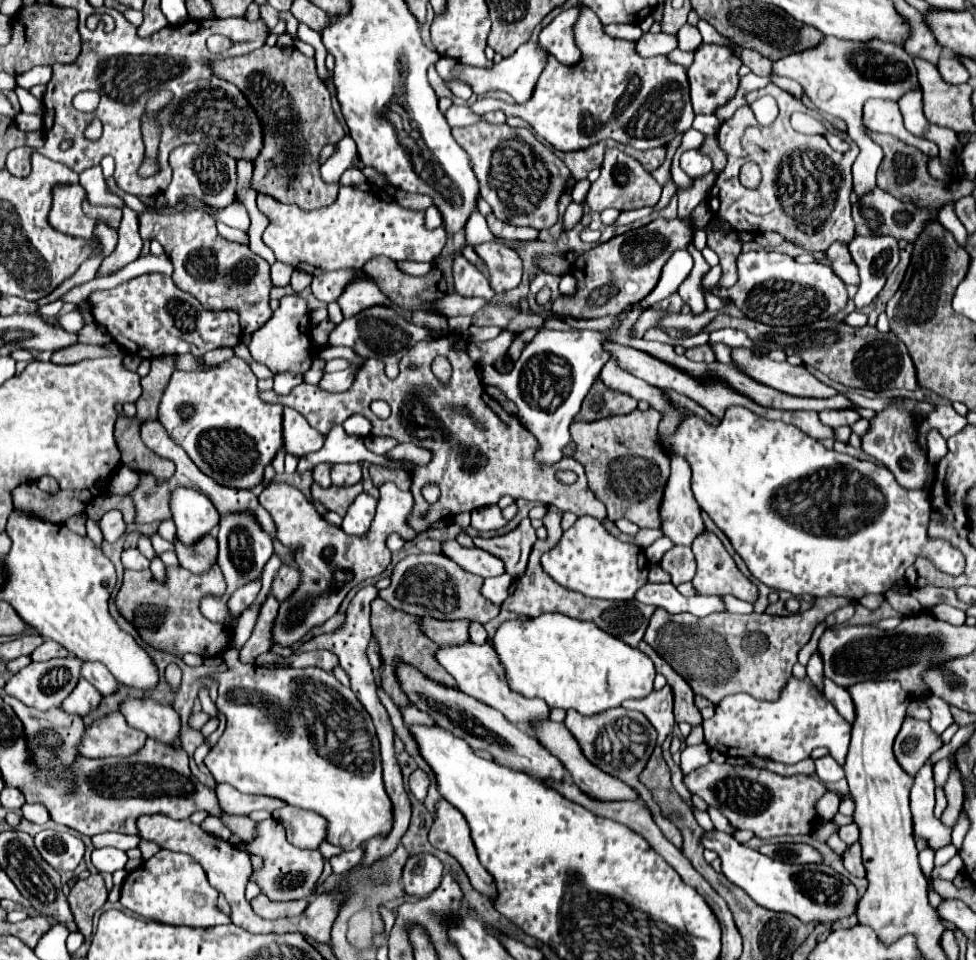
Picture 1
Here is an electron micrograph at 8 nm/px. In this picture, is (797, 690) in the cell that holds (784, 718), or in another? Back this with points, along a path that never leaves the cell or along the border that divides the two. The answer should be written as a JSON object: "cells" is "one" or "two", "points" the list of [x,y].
{"cells":"one","points":[[789,704]]}

